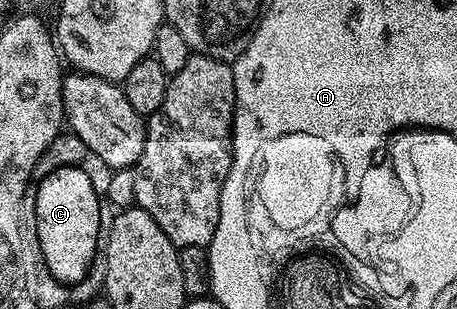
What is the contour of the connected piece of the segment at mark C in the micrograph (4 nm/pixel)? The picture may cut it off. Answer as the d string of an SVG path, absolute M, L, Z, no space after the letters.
M60 166L37 182L35 191L35 225L40 251L48 271L67 287L85 282L96 253L96 237L100 230L102 201L84 171L76 166Z

